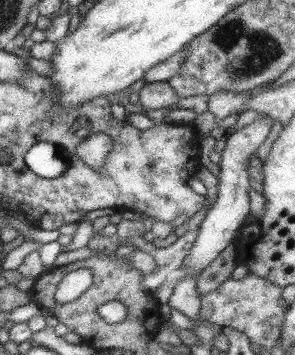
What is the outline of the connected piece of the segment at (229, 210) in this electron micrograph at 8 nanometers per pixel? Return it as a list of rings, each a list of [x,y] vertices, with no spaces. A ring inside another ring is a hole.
[[[261,114],[261,118],[256,119],[248,125],[236,129],[234,133],[230,134],[225,140],[225,148],[220,152],[220,161],[218,161],[219,172],[217,175],[217,196],[215,202],[211,205],[211,208],[206,212],[204,218],[199,223],[198,233],[192,242],[192,248],[188,250],[188,254],[184,258],[181,264],[181,273],[184,276],[194,276],[201,273],[216,255],[226,249],[228,245],[234,242],[234,233],[239,231],[244,218],[249,213],[249,197],[248,190],[250,190],[250,179],[248,179],[248,158],[255,153],[256,148],[262,144],[264,138],[270,133],[270,126],[274,121],[268,116]]]

